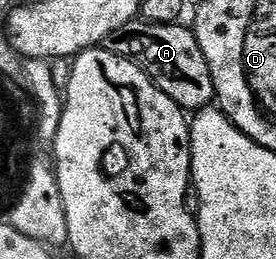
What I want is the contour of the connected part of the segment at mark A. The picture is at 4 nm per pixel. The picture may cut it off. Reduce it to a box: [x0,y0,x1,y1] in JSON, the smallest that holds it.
[103,21,214,113]

